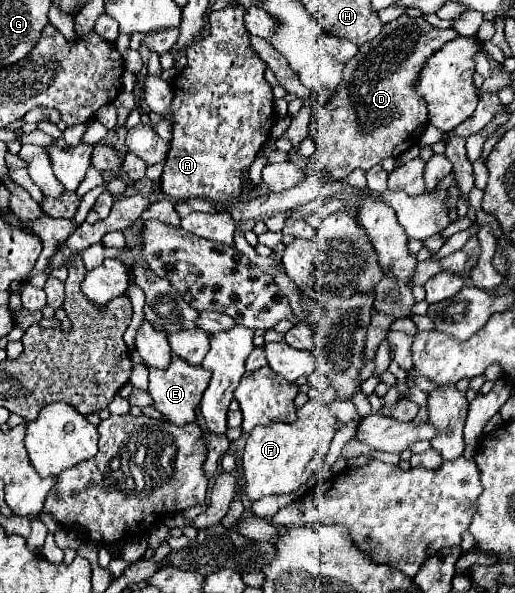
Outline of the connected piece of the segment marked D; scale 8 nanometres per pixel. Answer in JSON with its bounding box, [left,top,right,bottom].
[315,17,459,179]

